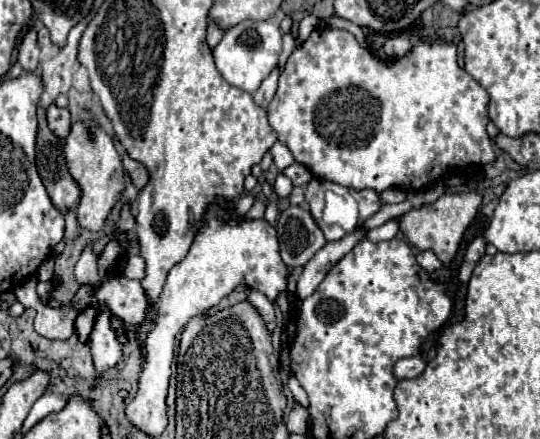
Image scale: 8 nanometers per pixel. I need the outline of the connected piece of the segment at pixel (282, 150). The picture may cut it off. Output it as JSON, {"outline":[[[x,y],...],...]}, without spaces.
{"outline":[[[274,143],[272,149],[270,149],[270,153],[274,157],[274,163],[276,163],[278,171],[284,171],[286,167],[290,167],[294,163],[294,157],[292,157],[290,149],[284,143]]]}

